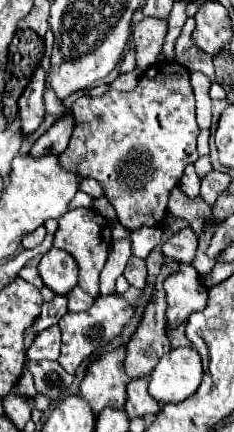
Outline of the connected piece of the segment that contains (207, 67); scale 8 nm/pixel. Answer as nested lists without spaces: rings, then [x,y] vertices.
[[[188,18],[184,28],[182,28],[182,34],[178,36],[176,40],[176,62],[182,64],[188,72],[202,72],[206,76],[210,76],[214,82],[216,82],[216,76],[214,76],[214,64],[212,64],[212,56],[208,56],[204,50],[200,50],[190,34],[194,30],[194,18]]]

